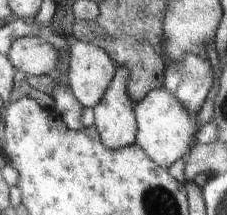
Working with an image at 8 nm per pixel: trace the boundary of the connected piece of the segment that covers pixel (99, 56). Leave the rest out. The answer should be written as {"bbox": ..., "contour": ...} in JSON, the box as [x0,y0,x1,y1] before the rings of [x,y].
{"bbox":[70,38,118,109],"contour":[[[77,38],[71,44],[70,87],[85,107],[95,109],[116,77],[118,64],[97,45]]]}

